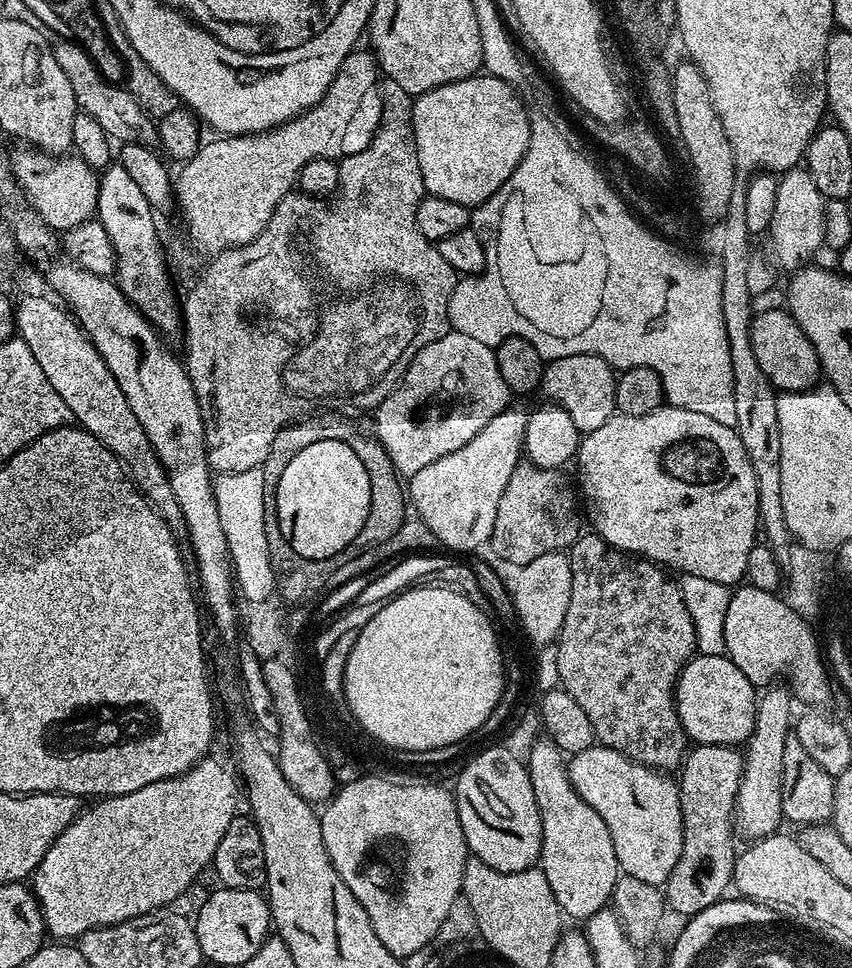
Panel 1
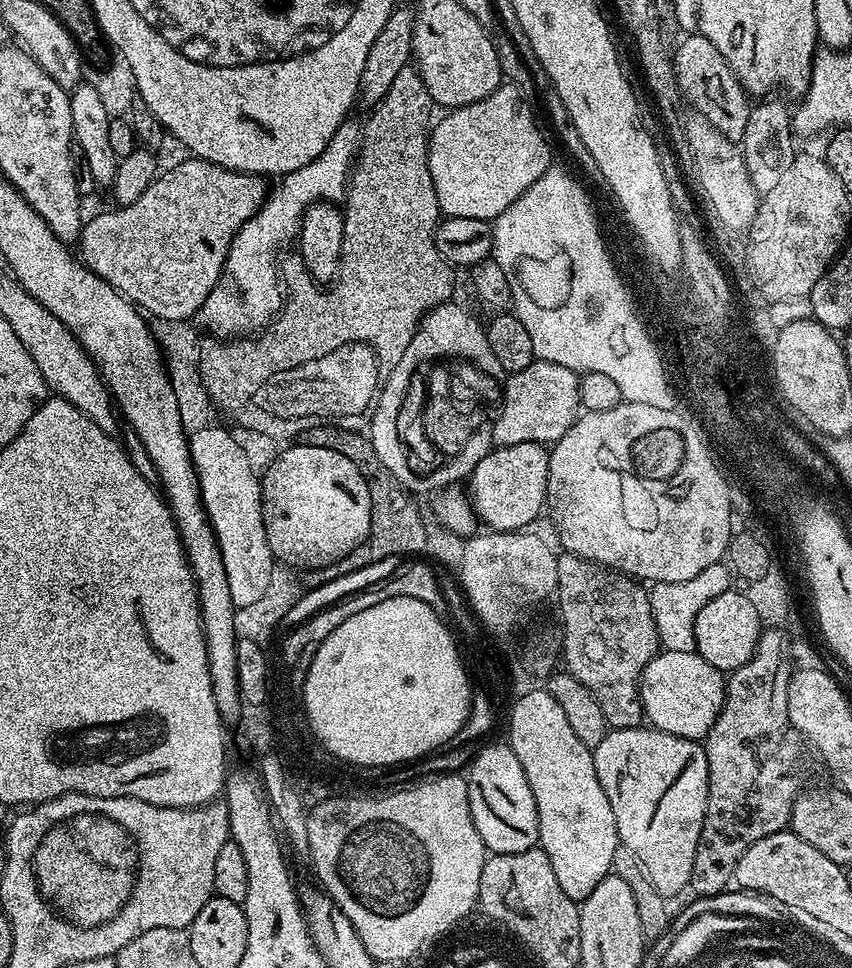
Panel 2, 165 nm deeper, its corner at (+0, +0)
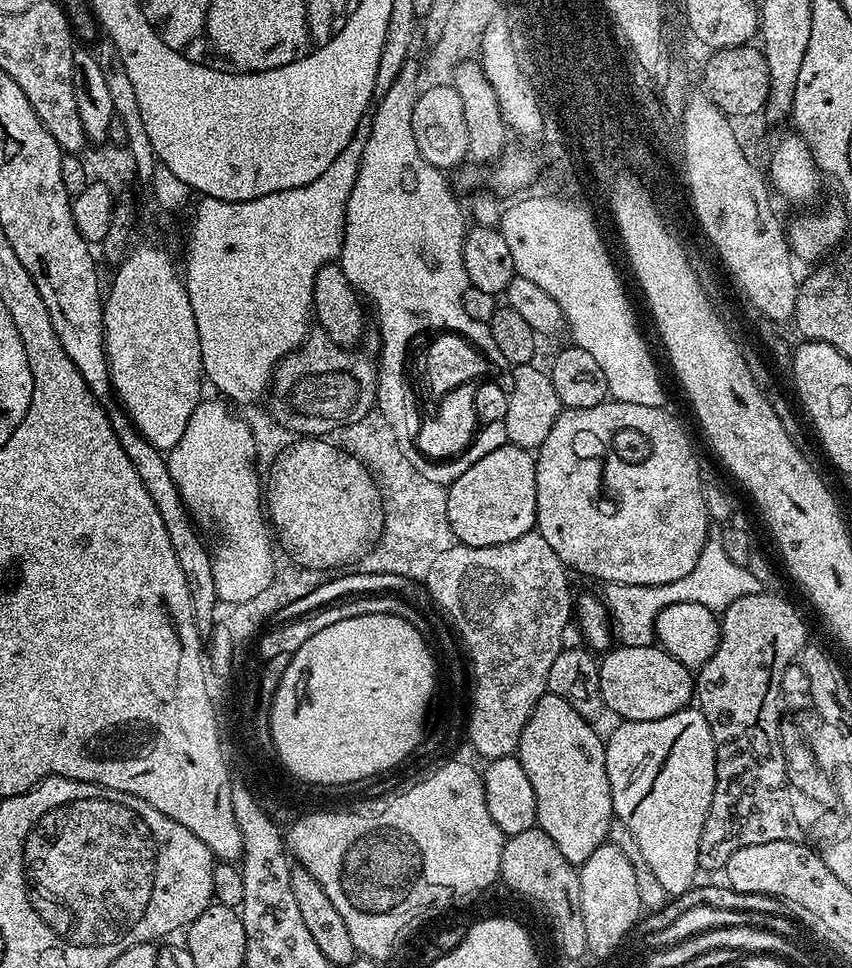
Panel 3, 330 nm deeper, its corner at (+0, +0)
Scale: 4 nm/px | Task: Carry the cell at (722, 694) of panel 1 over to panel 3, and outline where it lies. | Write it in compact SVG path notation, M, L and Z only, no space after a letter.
M641 642L638 646L616 646L613 652L608 652L599 661L600 681L602 682L602 698L605 709L609 713L617 712L621 721L626 720L657 720L666 718L678 710L689 707L694 700L694 676L678 658L659 646L651 648L648 642Z

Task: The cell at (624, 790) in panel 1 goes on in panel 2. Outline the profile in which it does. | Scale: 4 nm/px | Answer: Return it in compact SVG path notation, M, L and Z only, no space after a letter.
M651 726L639 728L613 728L608 731L606 738L598 742L598 746L592 749L594 758L594 770L598 774L598 782L602 782L602 790L606 790L606 798L610 798L610 810L614 810L614 822L618 826L620 844L629 848L638 858L638 862L646 870L650 882L654 882L654 890L666 898L673 898L683 888L687 889L692 883L692 871L694 870L694 854L698 850L698 838L702 834L702 822L706 814L706 802L708 801L708 763L706 762L706 750L699 740L690 738L678 738L674 734L666 734L662 730Z

